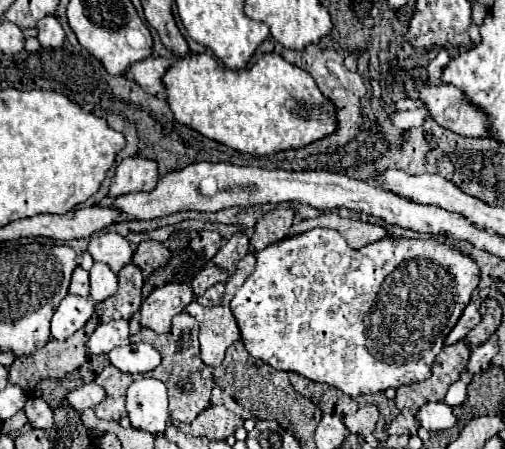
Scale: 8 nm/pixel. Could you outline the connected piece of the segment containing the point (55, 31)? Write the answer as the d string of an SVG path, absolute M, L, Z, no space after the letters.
M46 16L38 22L38 40L44 48L60 48L66 42L64 30L54 16Z

